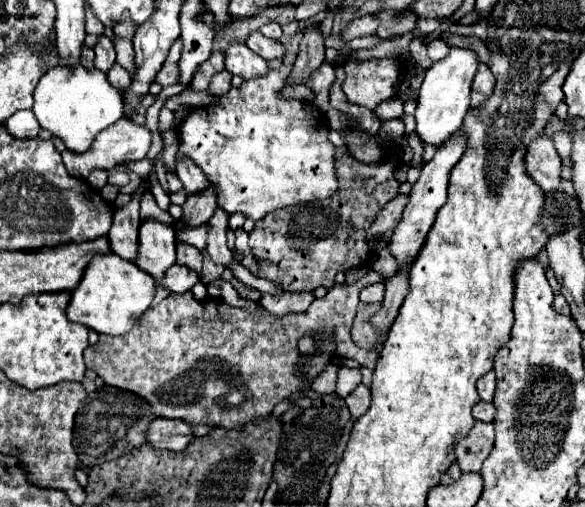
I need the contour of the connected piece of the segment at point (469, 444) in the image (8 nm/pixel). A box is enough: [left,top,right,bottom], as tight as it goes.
[454,421,494,471]

